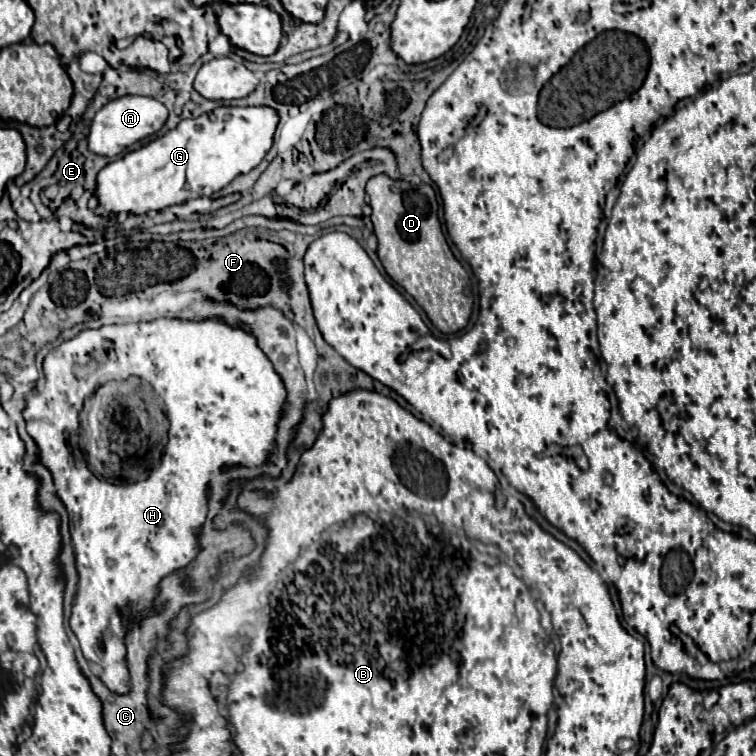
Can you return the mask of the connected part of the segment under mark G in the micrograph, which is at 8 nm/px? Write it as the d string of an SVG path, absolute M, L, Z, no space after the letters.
M216 107L210 113L204 113L196 119L182 119L176 129L166 135L150 141L148 145L126 153L122 159L108 163L96 179L96 195L100 205L110 213L146 213L152 209L164 209L170 205L184 203L196 197L210 197L216 191L224 189L234 177L250 173L266 153L272 149L274 133L278 127L280 115L272 107Z

